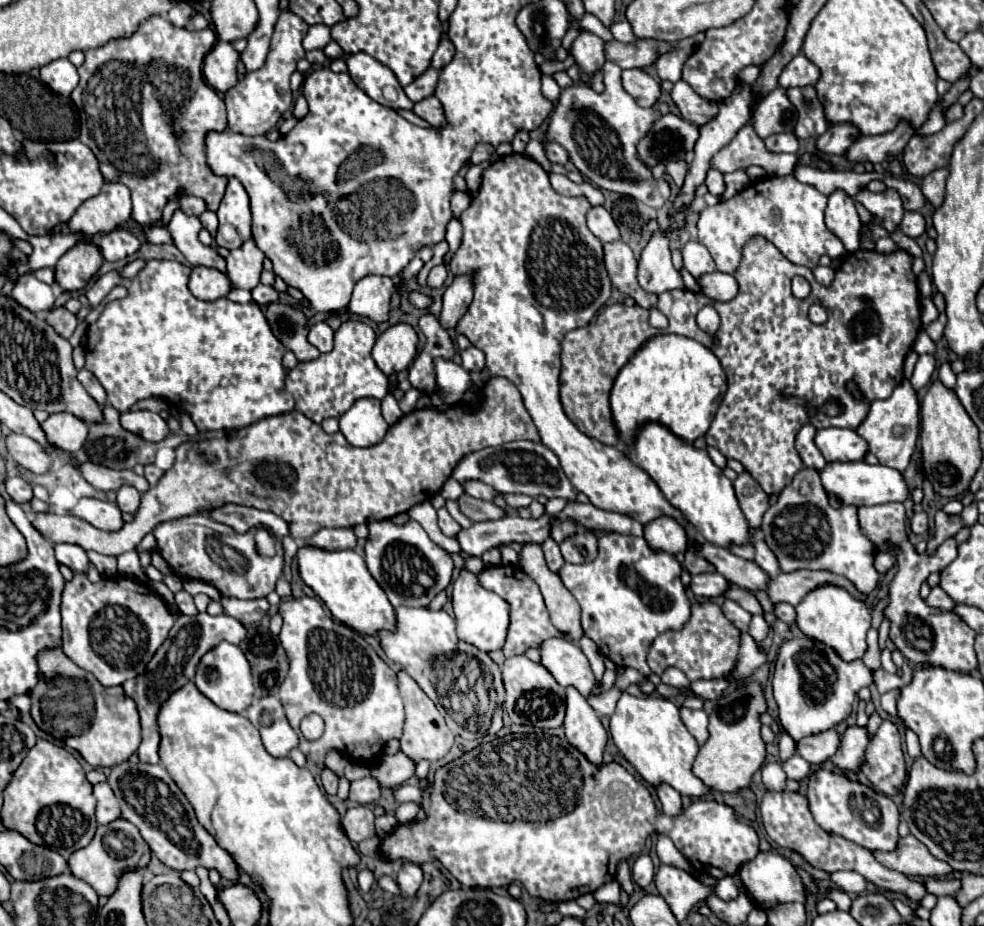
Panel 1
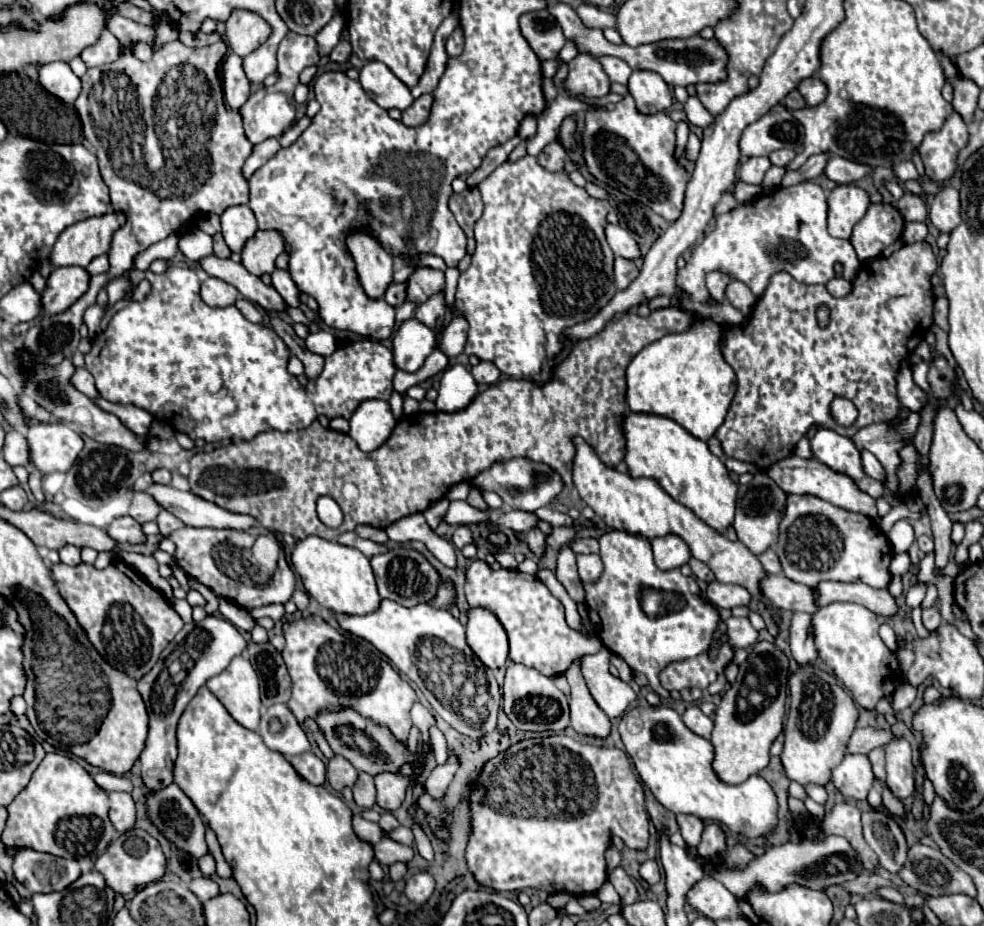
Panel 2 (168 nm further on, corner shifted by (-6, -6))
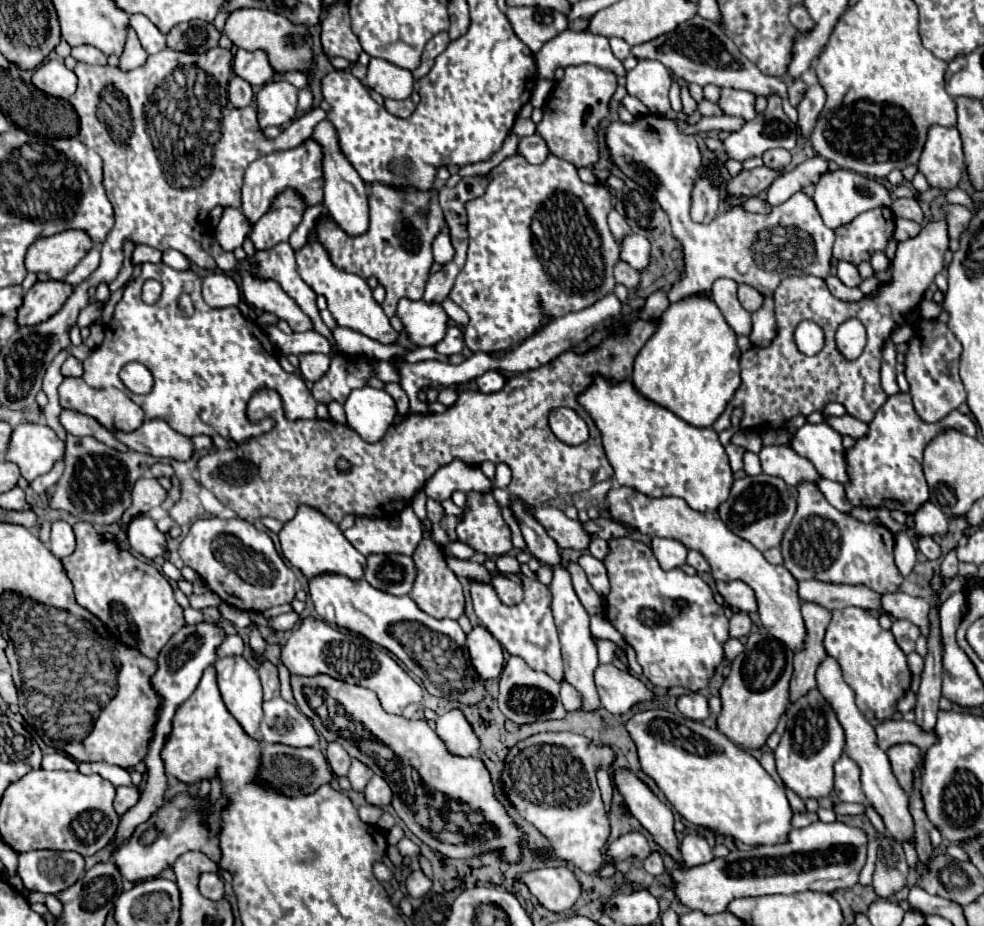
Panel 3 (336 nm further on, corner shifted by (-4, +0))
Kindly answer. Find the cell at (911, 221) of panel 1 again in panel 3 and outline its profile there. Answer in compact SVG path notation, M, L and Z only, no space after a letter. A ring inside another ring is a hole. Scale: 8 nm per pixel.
M897 219L897 221L895 221L893 239L895 239L897 243L899 243L899 241L907 241L907 239L915 237L919 231L921 231L921 225L919 225L919 223L909 221L909 219Z

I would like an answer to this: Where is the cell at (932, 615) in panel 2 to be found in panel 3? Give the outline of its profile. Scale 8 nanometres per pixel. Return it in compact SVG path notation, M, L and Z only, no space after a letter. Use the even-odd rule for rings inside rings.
M895 619L891 631L893 631L893 635L895 635L897 645L899 645L905 653L915 651L915 641L917 641L917 637L921 635L921 631L919 631L915 625L911 625L909 621Z

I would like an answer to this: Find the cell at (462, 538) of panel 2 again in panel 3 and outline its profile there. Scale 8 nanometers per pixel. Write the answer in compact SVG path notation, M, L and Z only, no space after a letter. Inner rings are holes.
M485 493L485 505L465 505L455 533L461 543L487 557L501 557L513 549L511 529L491 493Z

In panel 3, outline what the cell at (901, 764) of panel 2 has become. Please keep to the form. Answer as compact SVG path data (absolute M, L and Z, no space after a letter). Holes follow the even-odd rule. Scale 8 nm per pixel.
M901 743L901 745L893 745L889 751L889 761L893 767L893 773L899 781L899 785L903 787L905 793L913 793L913 785L923 769L923 751L915 745L909 743Z

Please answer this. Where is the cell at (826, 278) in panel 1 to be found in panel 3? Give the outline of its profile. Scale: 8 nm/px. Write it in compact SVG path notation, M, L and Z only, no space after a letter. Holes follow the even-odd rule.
M829 275L829 277L825 279L825 283L827 283L829 291L831 291L837 299L841 299L841 301L861 301L861 299L865 297L865 295L861 293L861 289L849 289L849 287L845 287L845 285L839 281L839 277Z

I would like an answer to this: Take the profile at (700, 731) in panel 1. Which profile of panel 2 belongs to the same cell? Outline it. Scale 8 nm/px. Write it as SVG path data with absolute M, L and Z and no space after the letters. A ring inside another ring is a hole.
M691 705L691 707L685 711L683 723L685 723L693 733L697 733L699 737L711 739L711 733L713 733L713 721L711 721L711 717L703 715L701 709L699 709L697 705Z

